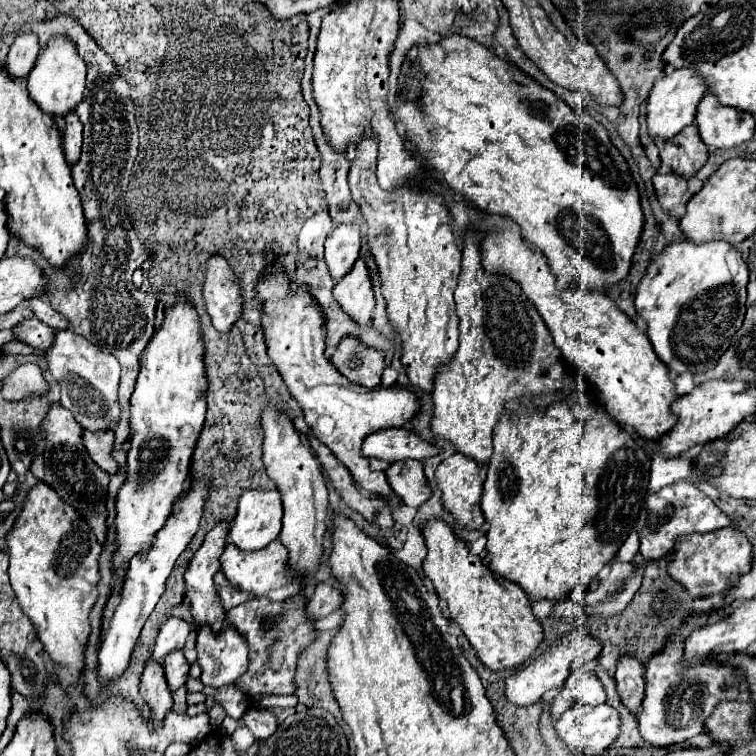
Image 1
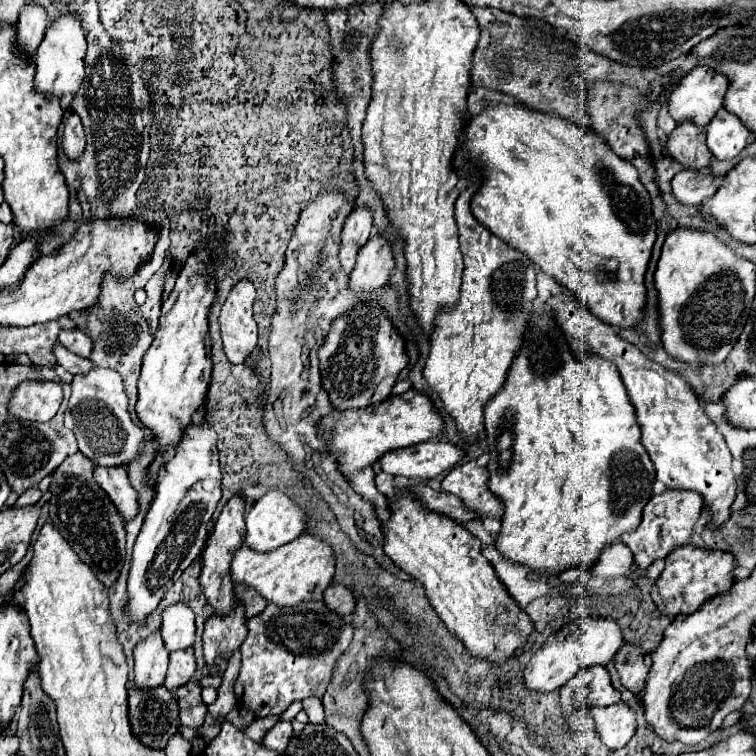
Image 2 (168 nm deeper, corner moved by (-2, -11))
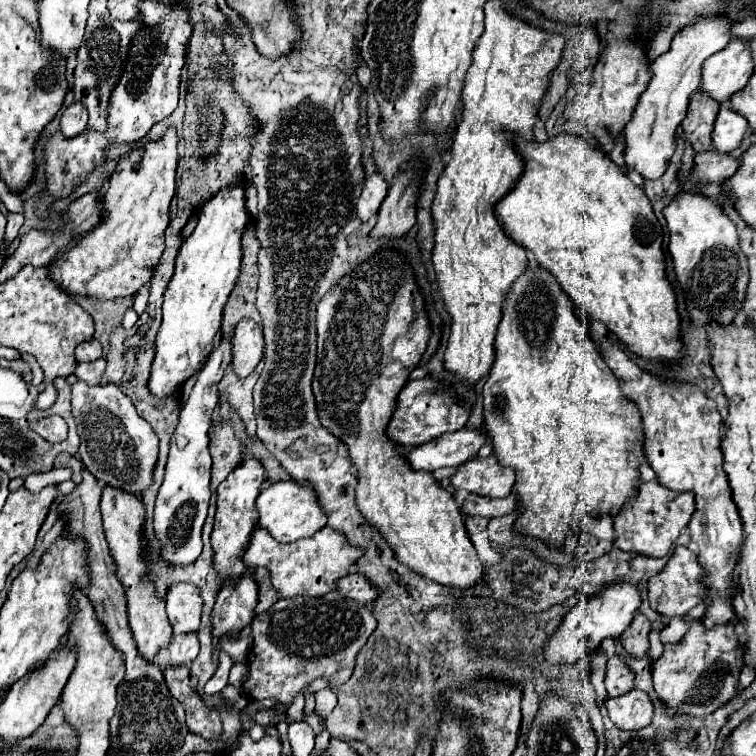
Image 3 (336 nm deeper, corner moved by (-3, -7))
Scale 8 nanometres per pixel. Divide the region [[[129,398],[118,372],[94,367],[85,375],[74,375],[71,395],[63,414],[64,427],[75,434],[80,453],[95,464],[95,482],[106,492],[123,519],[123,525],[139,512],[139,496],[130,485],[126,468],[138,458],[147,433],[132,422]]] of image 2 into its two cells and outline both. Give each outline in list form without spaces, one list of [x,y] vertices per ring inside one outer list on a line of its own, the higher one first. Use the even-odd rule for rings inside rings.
[[[94,367],[85,375],[74,375],[63,424],[74,432],[80,453],[94,462],[95,467],[126,469],[138,458],[141,444],[148,436],[130,417],[129,398],[118,372]]]
[[[95,467],[95,482],[106,492],[123,519],[123,525],[139,512],[139,496],[130,485],[126,469],[121,467]]]

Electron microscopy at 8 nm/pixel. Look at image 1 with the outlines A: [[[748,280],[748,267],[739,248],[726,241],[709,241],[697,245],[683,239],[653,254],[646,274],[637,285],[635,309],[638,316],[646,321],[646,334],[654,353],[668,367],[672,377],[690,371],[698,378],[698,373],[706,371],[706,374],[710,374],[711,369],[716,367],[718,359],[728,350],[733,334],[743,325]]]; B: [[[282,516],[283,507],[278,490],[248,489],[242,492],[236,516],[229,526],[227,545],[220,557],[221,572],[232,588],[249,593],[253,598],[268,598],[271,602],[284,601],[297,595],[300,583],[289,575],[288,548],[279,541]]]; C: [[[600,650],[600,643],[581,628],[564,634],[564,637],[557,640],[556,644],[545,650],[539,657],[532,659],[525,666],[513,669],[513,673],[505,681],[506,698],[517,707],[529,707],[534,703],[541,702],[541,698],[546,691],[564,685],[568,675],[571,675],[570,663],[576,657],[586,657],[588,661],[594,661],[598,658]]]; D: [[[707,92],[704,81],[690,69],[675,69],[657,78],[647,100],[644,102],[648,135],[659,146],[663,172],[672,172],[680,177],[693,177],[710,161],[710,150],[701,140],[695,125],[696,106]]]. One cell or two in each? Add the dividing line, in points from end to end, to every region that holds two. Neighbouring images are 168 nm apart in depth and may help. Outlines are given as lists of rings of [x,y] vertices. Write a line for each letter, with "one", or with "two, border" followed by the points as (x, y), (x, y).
A: one
B: two, border (278, 538), (274, 538), (262, 548), (248, 551), (244, 551), (228, 541)
C: one
D: two, border (694, 124), (684, 126), (674, 136), (665, 140), (659, 146)

